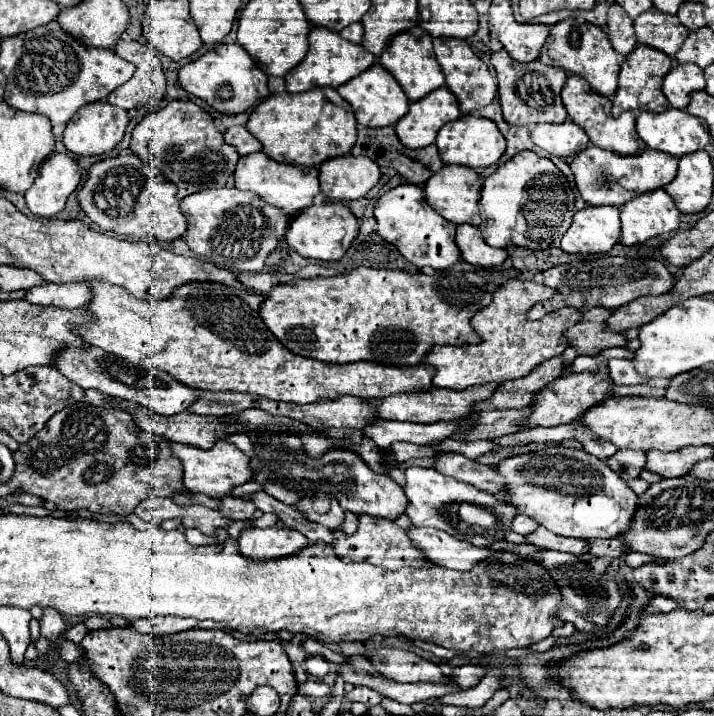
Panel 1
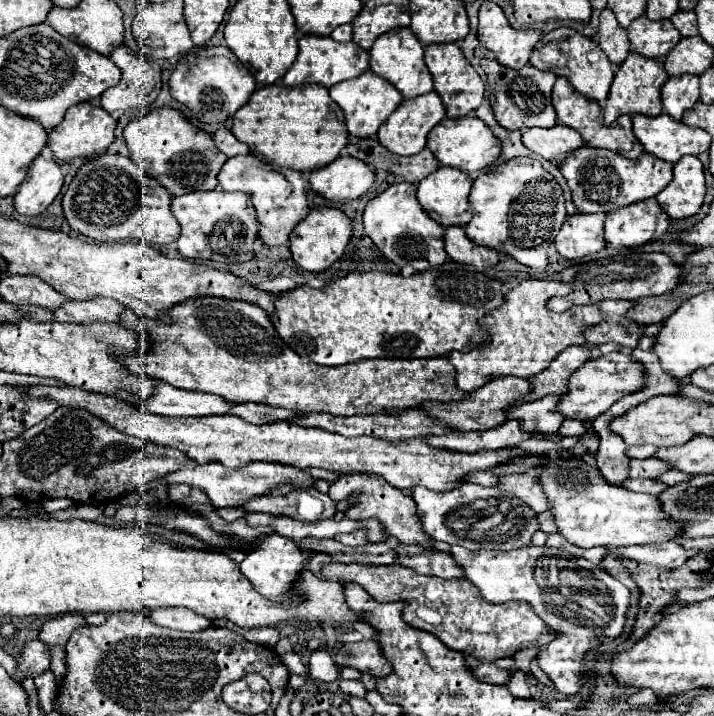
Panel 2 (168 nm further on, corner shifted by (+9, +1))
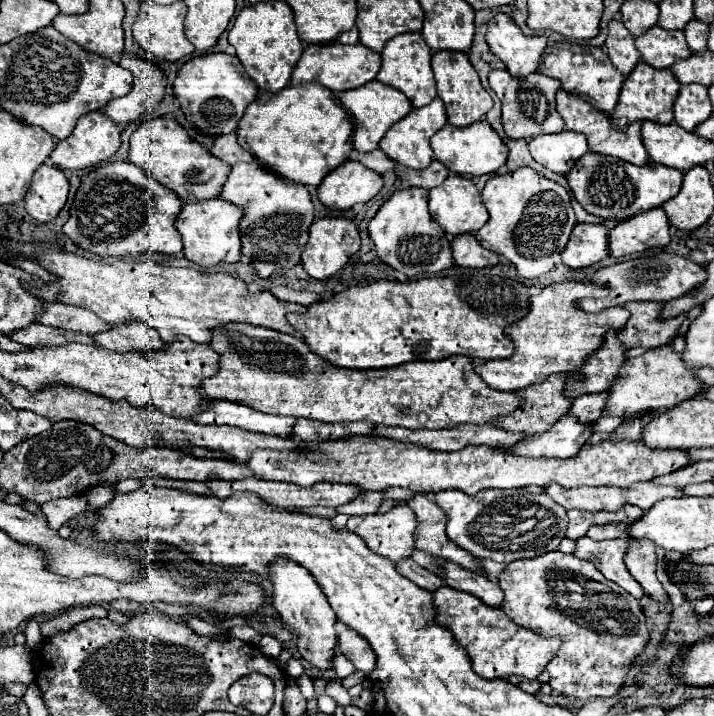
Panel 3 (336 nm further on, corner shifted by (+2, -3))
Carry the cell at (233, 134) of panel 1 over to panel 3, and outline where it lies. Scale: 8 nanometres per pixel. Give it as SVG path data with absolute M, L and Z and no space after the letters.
M234 132L232 134L226 134L226 136L218 136L210 152L214 156L218 156L220 160L228 162L230 166L236 164L236 162L250 162L250 160L254 160L254 156L238 144Z

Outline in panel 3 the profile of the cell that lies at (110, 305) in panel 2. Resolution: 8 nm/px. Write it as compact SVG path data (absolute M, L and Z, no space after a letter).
M142 320L114 324L114 326L110 326L110 330L100 332L98 336L92 336L92 340L96 344L100 344L108 350L116 350L116 352L130 352L130 350L138 350L138 352L154 350L156 352L164 346L158 332L154 328L142 324Z

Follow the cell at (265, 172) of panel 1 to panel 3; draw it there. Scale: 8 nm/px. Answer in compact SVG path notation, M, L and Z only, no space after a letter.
M256 160L238 162L228 174L220 198L246 208L246 216L240 222L242 254L252 260L260 278L284 272L300 262L300 254L308 240L308 228L314 220L314 204L304 184L286 182L262 168Z

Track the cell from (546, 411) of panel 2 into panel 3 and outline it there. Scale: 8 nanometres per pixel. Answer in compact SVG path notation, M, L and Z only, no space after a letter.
M606 392L600 394L582 394L574 398L574 406L570 406L570 416L578 416L582 424L592 424L602 416L602 406L606 402Z

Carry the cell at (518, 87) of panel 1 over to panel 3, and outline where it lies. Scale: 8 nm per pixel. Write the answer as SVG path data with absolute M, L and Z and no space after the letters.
M496 68L490 72L488 82L502 102L502 124L508 138L532 140L538 134L552 134L564 130L564 120L556 112L556 102L554 102L554 94L560 88L558 80L548 78L540 72L534 72L526 78L514 78L506 70Z

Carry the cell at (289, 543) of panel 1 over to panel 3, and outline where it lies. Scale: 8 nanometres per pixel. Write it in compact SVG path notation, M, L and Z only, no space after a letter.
M274 560L268 568L268 578L272 582L272 604L280 614L280 620L290 626L290 632L296 636L298 650L304 660L308 660L316 668L330 668L330 658L336 648L336 614L330 608L326 594L318 588L318 582L306 568L294 564L294 560Z

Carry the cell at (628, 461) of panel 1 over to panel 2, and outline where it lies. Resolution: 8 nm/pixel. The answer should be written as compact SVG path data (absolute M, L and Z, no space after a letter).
M647 458L647 460L631 460L629 462L629 478L659 478L661 474L665 474L667 470L671 470L671 466L663 460L657 458Z

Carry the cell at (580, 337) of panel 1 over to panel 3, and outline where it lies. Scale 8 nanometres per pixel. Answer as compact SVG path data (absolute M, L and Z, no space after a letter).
M626 302L624 308L630 310L630 318L626 326L618 332L618 342L626 348L664 346L676 336L684 320L684 316L658 320L662 302Z

